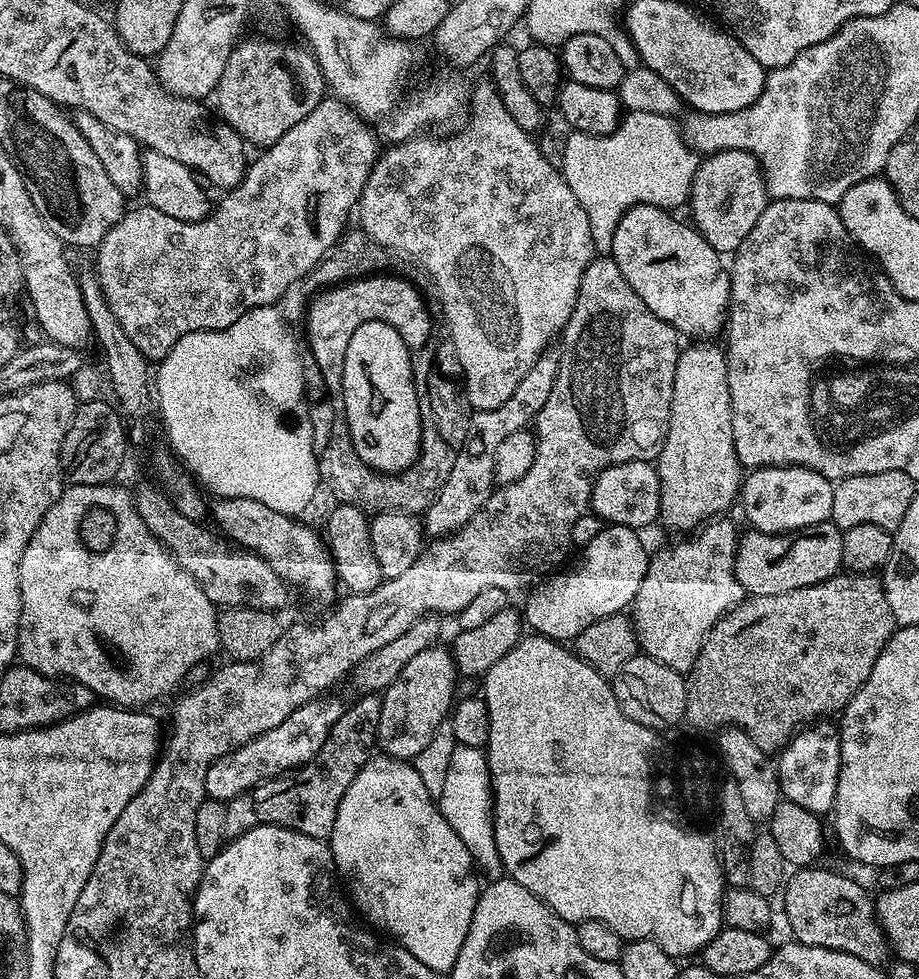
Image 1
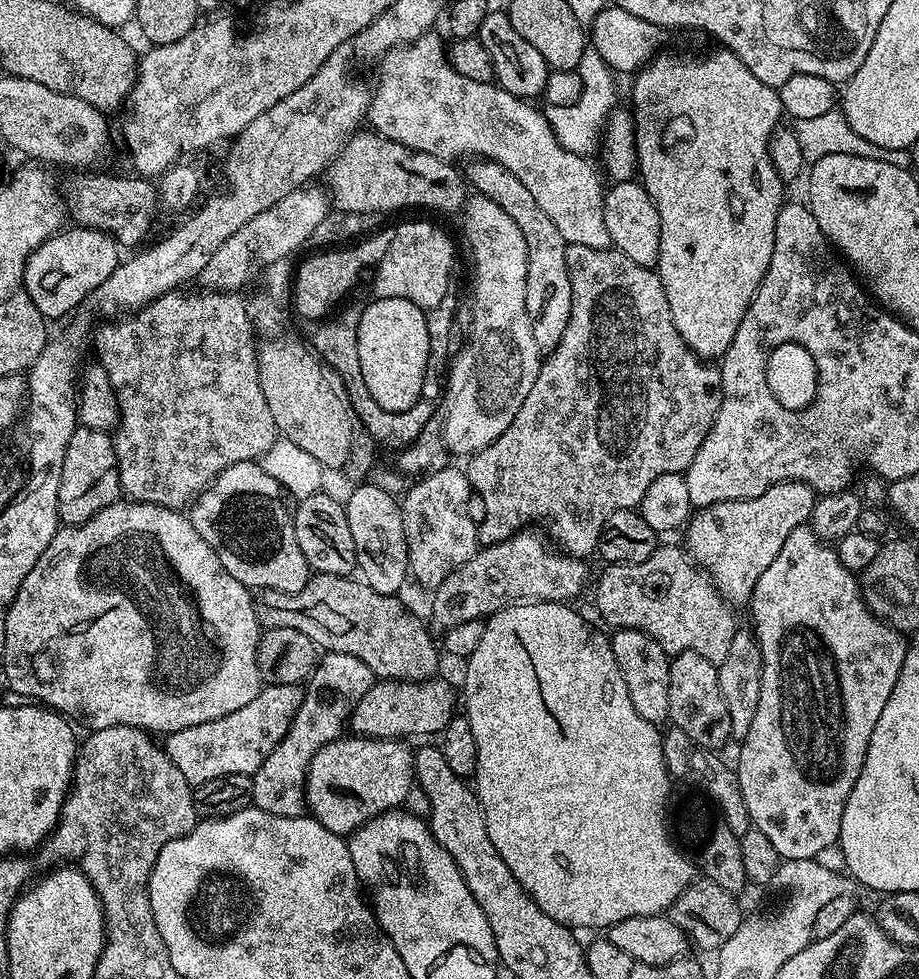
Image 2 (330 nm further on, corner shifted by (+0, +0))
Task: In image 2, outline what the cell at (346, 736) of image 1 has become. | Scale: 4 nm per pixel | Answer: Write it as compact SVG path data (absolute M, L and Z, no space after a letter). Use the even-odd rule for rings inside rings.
M324 652L317 659L316 668L306 681L304 701L302 706L298 706L294 722L290 722L286 738L270 750L270 758L266 758L266 762L262 762L262 766L258 766L258 770L251 775L252 807L279 816L305 815L304 783L314 754L318 754L322 746L341 739L354 706L362 702L362 694L366 694L373 683L370 666L366 666L366 662L358 662L354 654Z

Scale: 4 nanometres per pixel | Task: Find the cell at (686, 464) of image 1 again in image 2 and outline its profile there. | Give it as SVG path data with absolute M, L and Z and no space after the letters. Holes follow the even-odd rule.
M716 50L704 58L676 58L674 56L657 55L635 73L636 81L632 84L632 105L630 111L636 134L636 167L639 183L644 185L646 194L654 202L660 219L660 259L658 271L660 281L666 290L666 302L670 302L670 318L674 318L674 326L690 346L694 355L705 362L723 358L726 350L734 342L734 334L738 334L738 326L742 326L742 318L770 266L770 258L774 254L774 226L778 222L780 209L786 203L784 197L785 181L774 170L768 157L768 139L770 134L781 123L782 109L780 93L777 89L766 86L766 82L758 82L754 74L737 56L727 50Z

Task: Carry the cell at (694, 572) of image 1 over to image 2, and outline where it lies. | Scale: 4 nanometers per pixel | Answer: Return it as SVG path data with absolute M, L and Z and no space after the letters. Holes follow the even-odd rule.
M787 480L770 486L770 490L758 494L758 498L711 504L689 519L686 551L692 563L711 576L712 583L729 604L747 605L753 599L752 591L757 591L762 574L766 574L766 566L778 558L782 542L790 538L790 530L811 521L817 499L817 493L809 484Z

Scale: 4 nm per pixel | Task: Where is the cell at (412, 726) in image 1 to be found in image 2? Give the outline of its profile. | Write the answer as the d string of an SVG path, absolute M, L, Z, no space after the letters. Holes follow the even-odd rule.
M348 734L322 746L310 762L304 783L306 808L312 819L347 838L367 820L399 809L414 787L414 752L404 744L403 739L377 740Z

